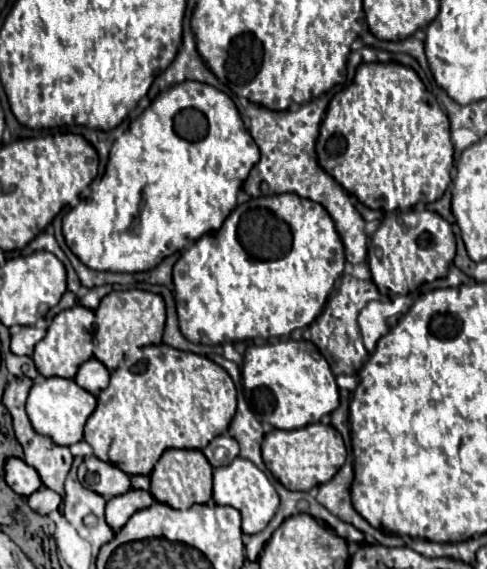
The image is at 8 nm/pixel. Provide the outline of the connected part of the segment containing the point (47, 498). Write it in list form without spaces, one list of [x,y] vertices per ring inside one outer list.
[[[41,487],[39,491],[35,491],[29,499],[29,507],[41,515],[49,515],[51,511],[57,511],[59,503],[61,503],[61,497],[57,493],[53,493],[51,489],[47,487]]]

